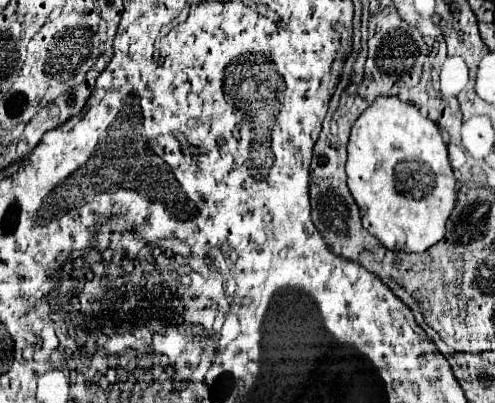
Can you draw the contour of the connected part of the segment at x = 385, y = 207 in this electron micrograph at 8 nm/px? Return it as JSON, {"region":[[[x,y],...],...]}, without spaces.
{"region":[[[379,97],[357,117],[347,143],[345,171],[349,191],[361,211],[363,227],[387,249],[423,253],[443,239],[447,217],[457,199],[457,179],[449,165],[447,143],[439,127],[411,103],[401,103],[397,97]]]}

